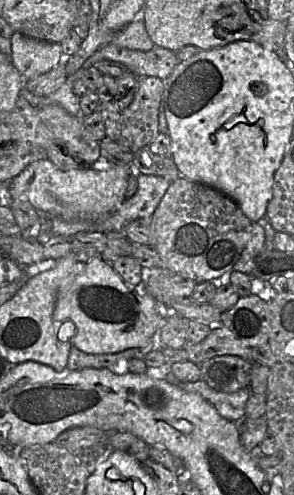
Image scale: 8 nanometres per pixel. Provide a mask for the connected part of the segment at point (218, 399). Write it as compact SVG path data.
M172 372L166 376L165 380L185 391L200 394L227 420L240 423L245 418L246 403L252 394L250 387L243 388L234 393L223 393L212 389L203 380L182 382Z

